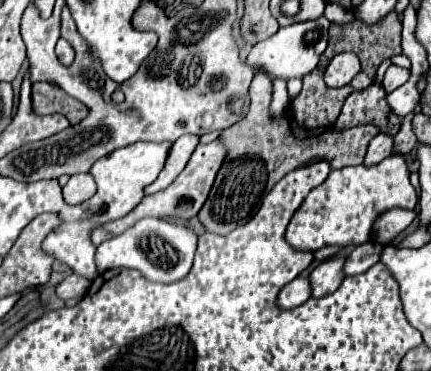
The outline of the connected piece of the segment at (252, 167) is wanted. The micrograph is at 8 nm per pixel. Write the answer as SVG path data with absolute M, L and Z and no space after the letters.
M255 74L249 88L251 108L247 116L239 124L233 124L231 128L223 130L219 136L219 140L223 140L223 146L227 148L227 160L223 160L223 166L215 178L211 194L197 214L199 222L203 224L207 232L225 236L231 230L247 224L257 214L265 194L289 170L295 170L315 158L327 160L333 168L361 164L367 152L369 140L379 134L379 130L371 124L337 132L333 128L307 130L307 128L301 128L295 120L291 126L289 116L273 120L269 116L271 92L273 92L271 80L265 74Z

